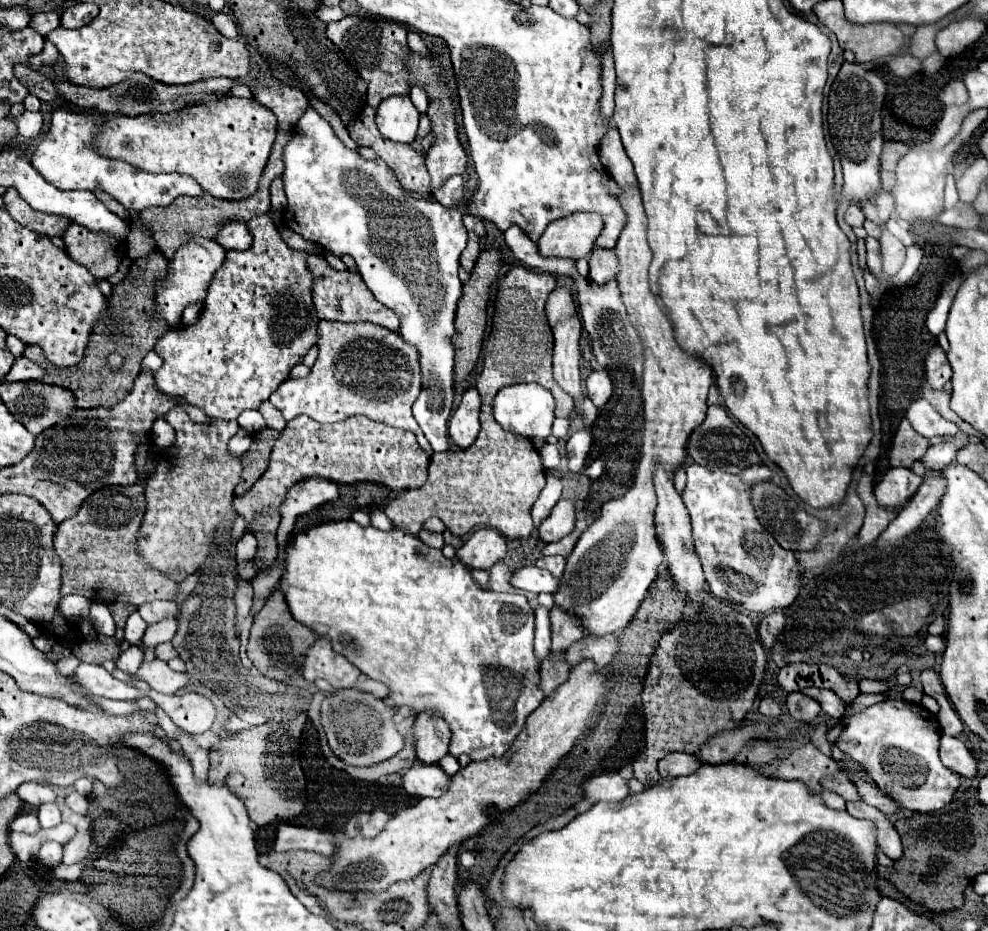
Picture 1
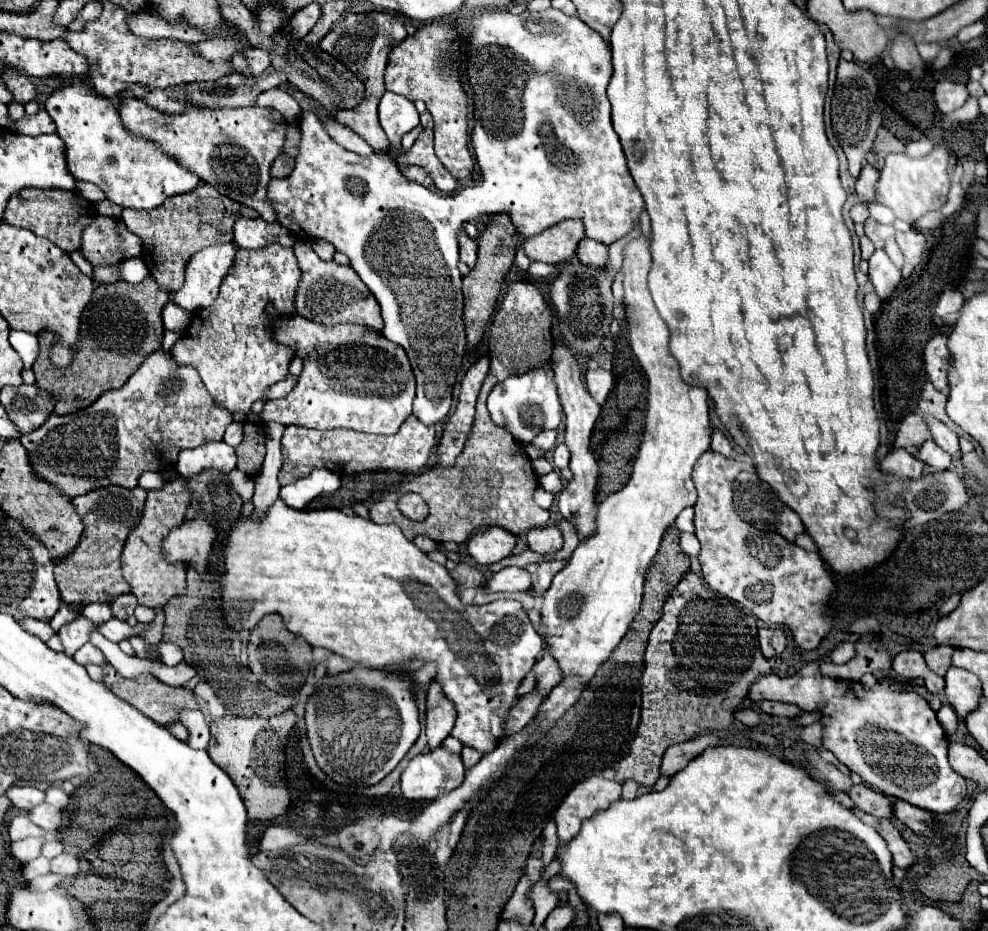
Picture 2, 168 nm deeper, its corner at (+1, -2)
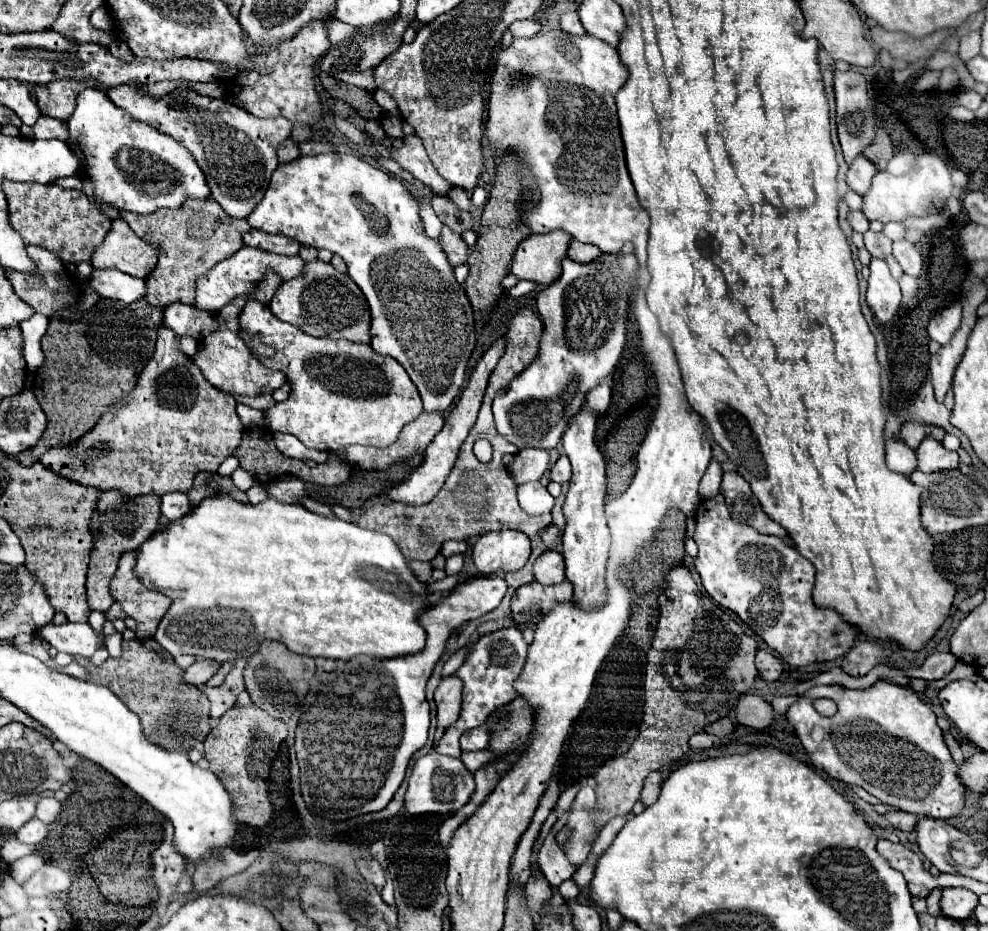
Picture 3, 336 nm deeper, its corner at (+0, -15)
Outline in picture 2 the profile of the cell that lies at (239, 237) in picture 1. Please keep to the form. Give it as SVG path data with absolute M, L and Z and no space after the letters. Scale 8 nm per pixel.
M242 217L234 223L234 243L242 249L260 249L274 241L284 247L292 247L296 239L280 223L266 223L262 217L258 219Z

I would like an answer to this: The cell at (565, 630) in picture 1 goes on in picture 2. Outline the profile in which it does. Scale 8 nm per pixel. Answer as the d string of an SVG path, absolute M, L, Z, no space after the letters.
M544 653L544 657L534 665L534 677L536 677L536 689L542 695L548 695L552 691L552 687L556 687L556 683L560 683L562 673L560 667L554 663L554 659Z

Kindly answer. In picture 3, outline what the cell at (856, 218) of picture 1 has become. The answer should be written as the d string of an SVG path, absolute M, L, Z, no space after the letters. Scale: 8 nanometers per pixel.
M849 212L849 224L855 232L867 232L869 230L869 220L861 212Z

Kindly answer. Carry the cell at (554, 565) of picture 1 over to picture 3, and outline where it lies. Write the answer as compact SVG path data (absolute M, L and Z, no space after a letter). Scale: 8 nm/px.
M569 580L561 584L551 584L551 586L529 582L517 588L511 600L511 612L517 624L527 624L531 622L531 618L537 618L549 612L553 602L567 602L571 596L573 596L573 584Z

